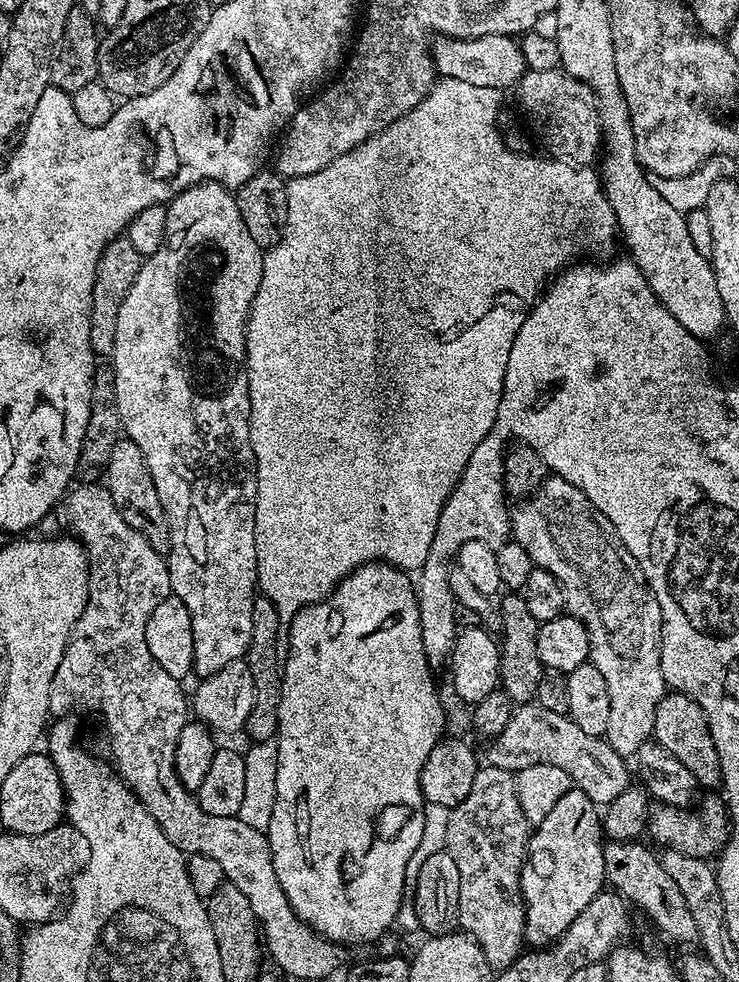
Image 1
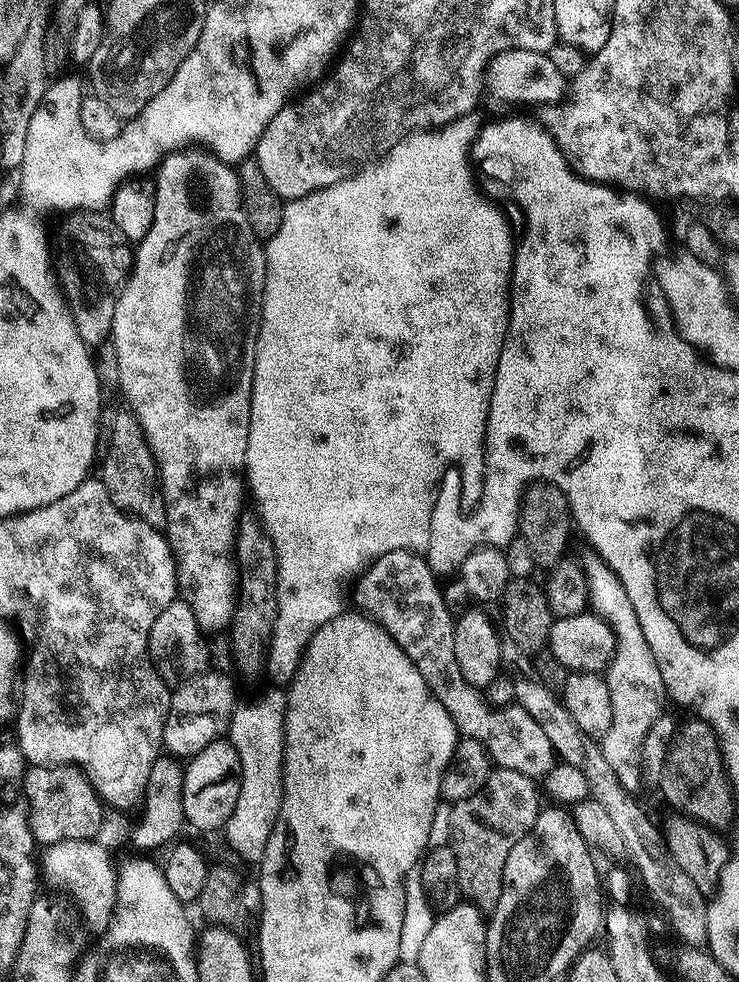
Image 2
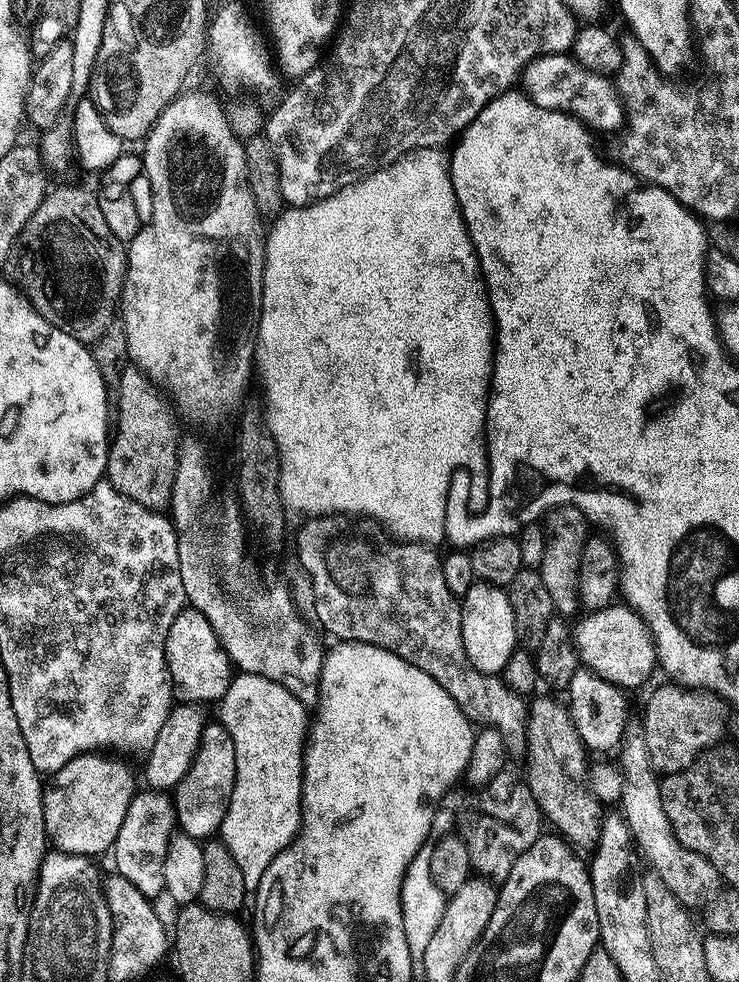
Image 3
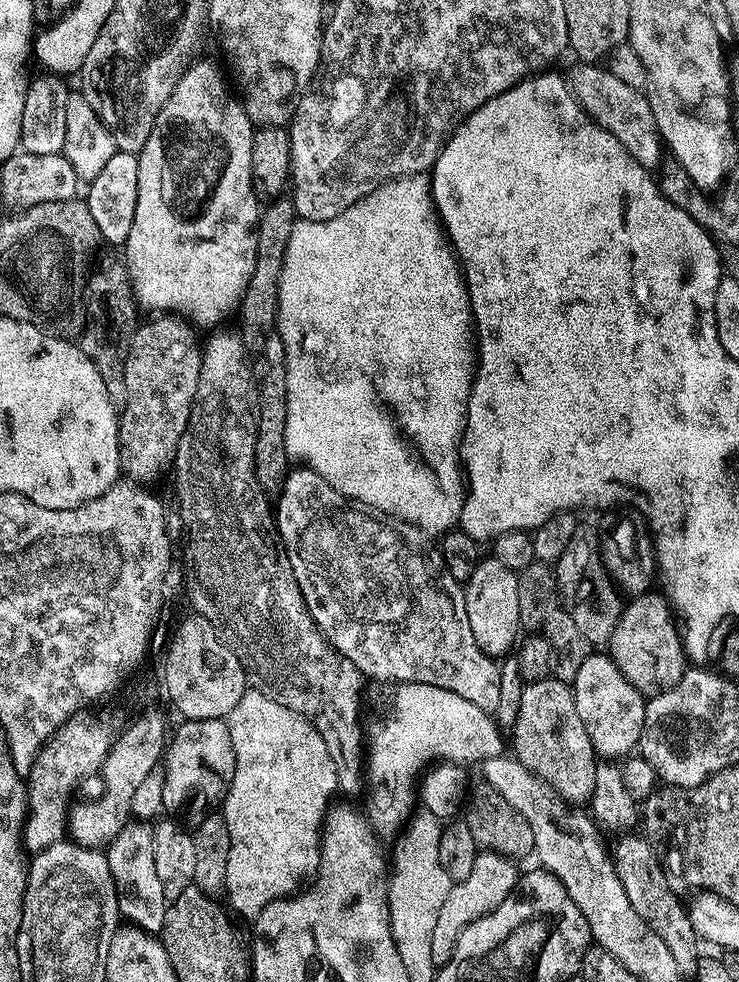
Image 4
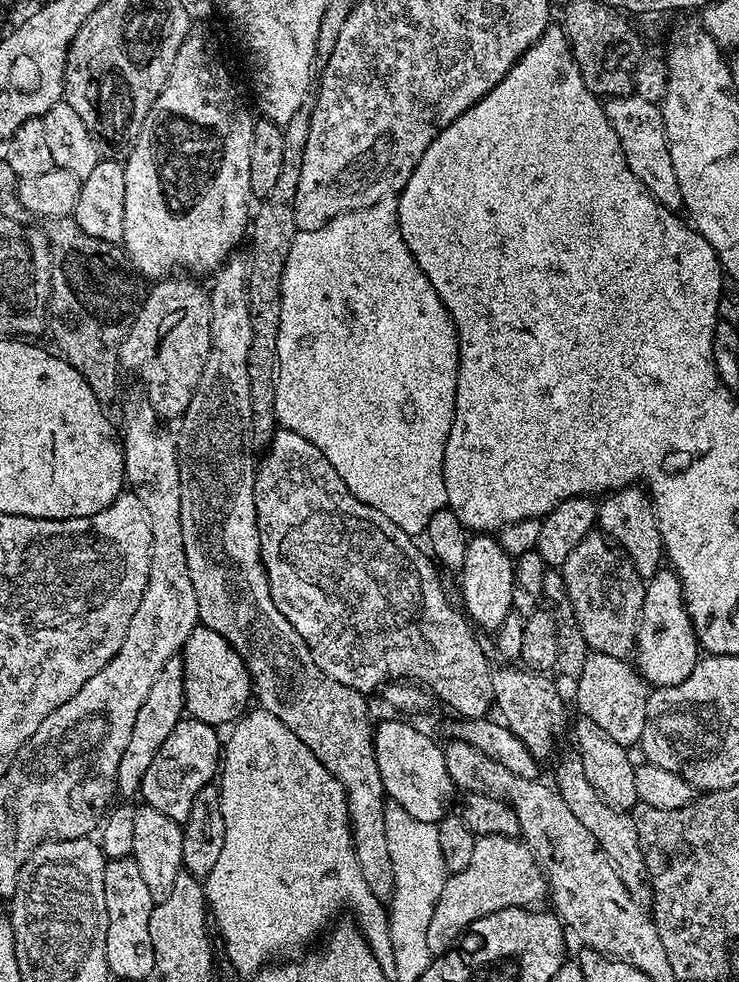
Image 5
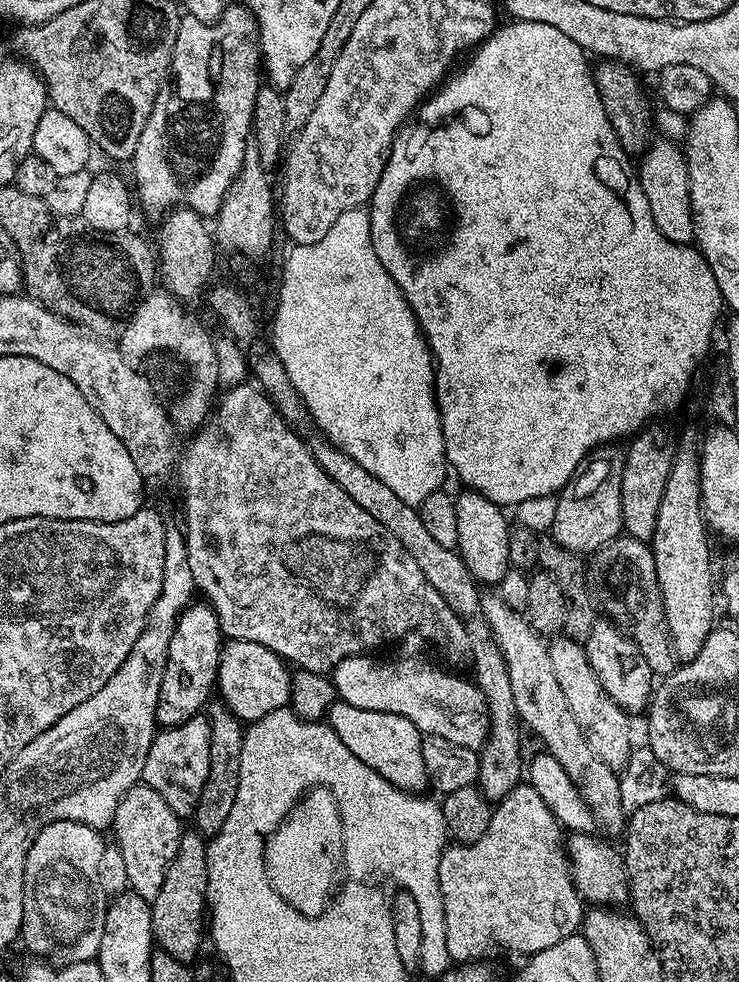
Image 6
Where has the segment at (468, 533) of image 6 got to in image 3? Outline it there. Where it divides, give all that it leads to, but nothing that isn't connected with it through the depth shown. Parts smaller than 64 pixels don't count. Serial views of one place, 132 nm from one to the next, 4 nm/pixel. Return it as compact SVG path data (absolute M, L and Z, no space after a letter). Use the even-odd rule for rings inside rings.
M477 582L470 586L470 590L466 590L459 606L462 646L468 664L487 676L503 673L506 662L510 662L513 652L518 648L514 608L510 606L507 591L499 584Z

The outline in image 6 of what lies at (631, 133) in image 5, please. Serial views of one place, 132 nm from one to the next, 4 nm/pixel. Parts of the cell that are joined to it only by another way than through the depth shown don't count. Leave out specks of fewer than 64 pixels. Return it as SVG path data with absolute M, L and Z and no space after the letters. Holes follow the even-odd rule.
M657 139L648 151L638 160L638 179L642 194L646 194L646 202L650 206L650 214L662 230L662 234L675 244L691 245L696 231L692 221L690 206L690 182L688 181L688 161L685 153L680 152L668 140Z

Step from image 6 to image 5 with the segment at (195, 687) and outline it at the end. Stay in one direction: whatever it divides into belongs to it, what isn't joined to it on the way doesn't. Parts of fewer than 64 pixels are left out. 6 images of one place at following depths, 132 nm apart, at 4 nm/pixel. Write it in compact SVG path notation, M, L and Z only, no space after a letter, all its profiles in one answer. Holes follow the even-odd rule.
M173 658L168 665L158 674L146 702L142 702L142 710L135 722L134 734L130 738L130 746L123 755L118 774L116 775L116 787L119 795L132 796L147 781L148 773L152 771L156 763L156 756L160 748L170 738L170 732L178 726L185 715L184 705L184 681L186 679L185 669L179 659Z

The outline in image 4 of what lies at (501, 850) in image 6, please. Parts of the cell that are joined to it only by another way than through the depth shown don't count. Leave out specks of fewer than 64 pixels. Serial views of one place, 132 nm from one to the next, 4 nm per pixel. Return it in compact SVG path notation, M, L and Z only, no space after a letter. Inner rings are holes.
M481 851L474 858L474 870L470 870L470 875L453 883L452 888L446 894L446 902L443 903L442 910L438 912L438 922L435 923L434 932L431 935L431 957L436 966L450 962L458 938L462 934L462 930L466 930L466 926L470 926L470 922L478 922L478 918L490 914L498 906L502 906L502 902L509 892L516 887L518 879L518 871L516 872L516 868L512 864L515 863L507 856L499 856L496 852Z

